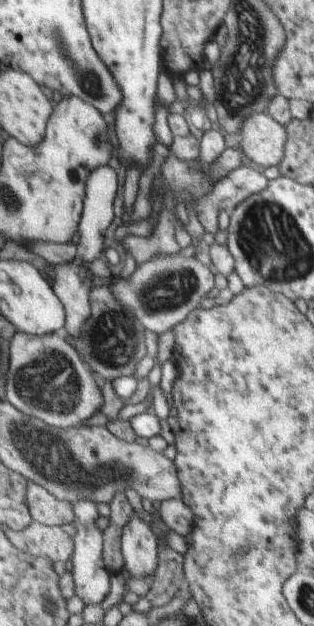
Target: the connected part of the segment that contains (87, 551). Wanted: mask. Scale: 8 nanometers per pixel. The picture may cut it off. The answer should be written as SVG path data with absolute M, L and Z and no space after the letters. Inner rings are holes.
M81 500L72 505L72 525L76 529L72 537L74 546L71 556L70 576L73 582L73 594L78 597L84 605L100 605L109 589L108 577L111 575L102 561L102 532L97 530L95 520L97 514L96 504L89 500Z

